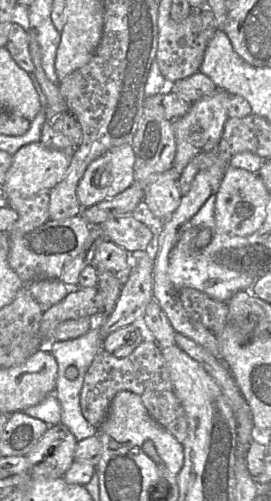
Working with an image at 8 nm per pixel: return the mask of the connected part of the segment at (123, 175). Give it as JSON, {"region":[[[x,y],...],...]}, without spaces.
{"region":[[[131,144],[114,147],[86,168],[76,196],[82,208],[111,199],[135,183],[135,156]]]}

